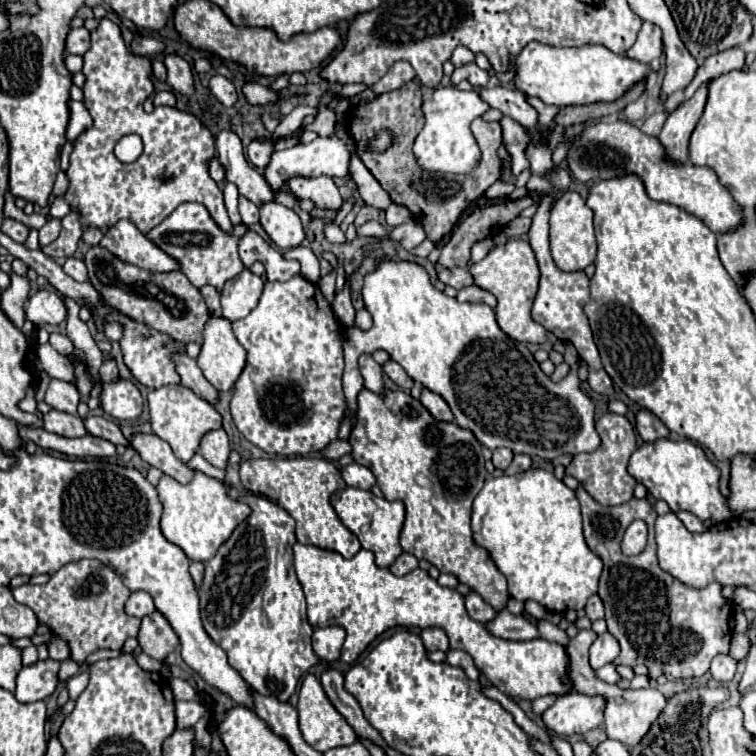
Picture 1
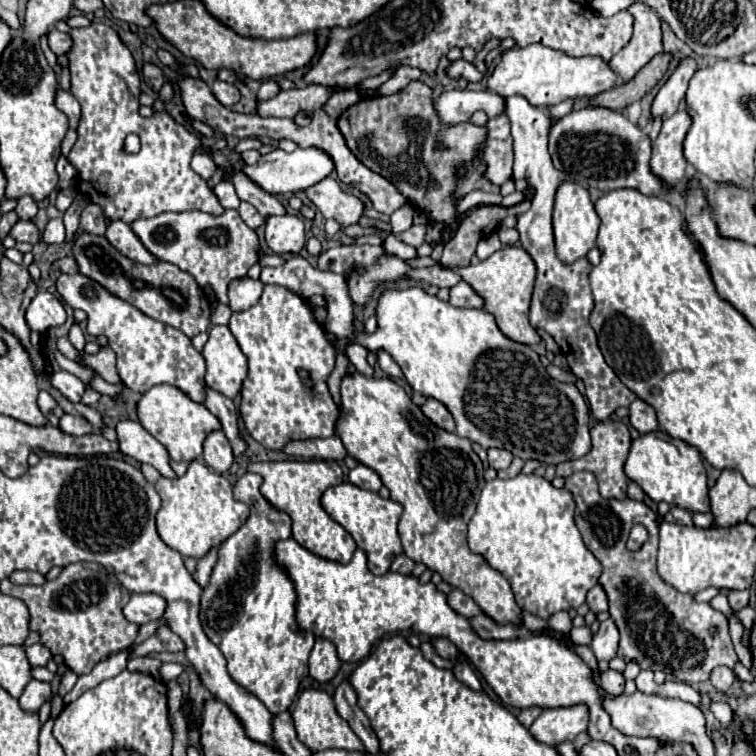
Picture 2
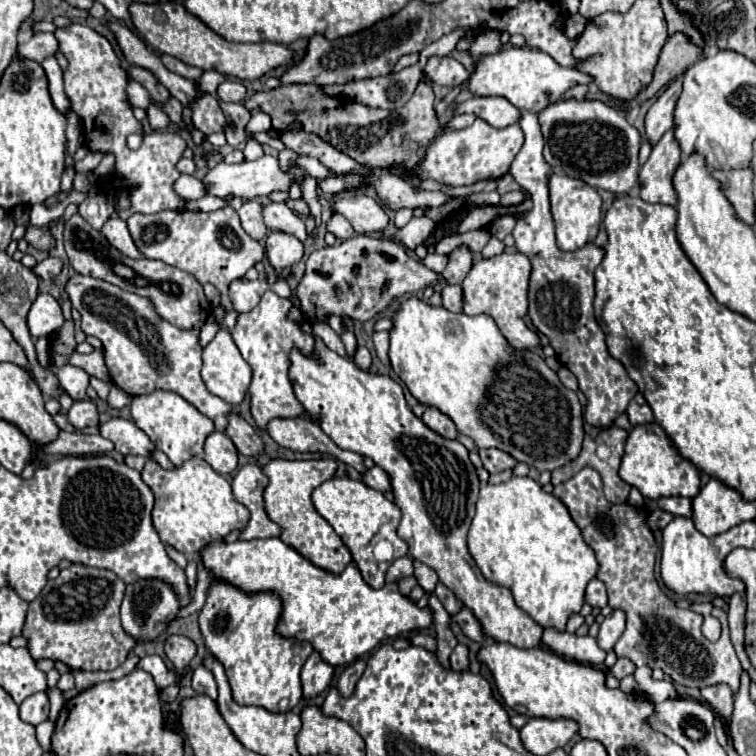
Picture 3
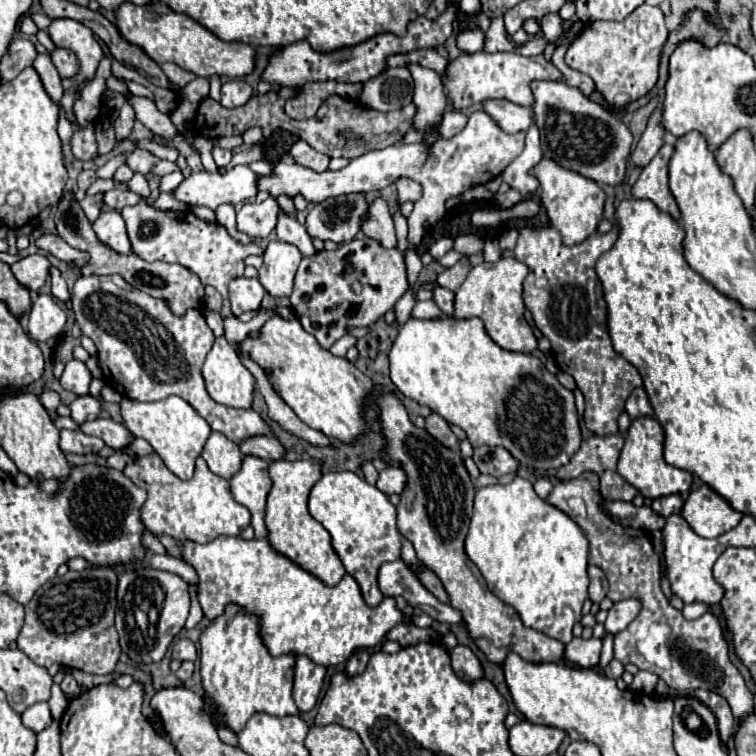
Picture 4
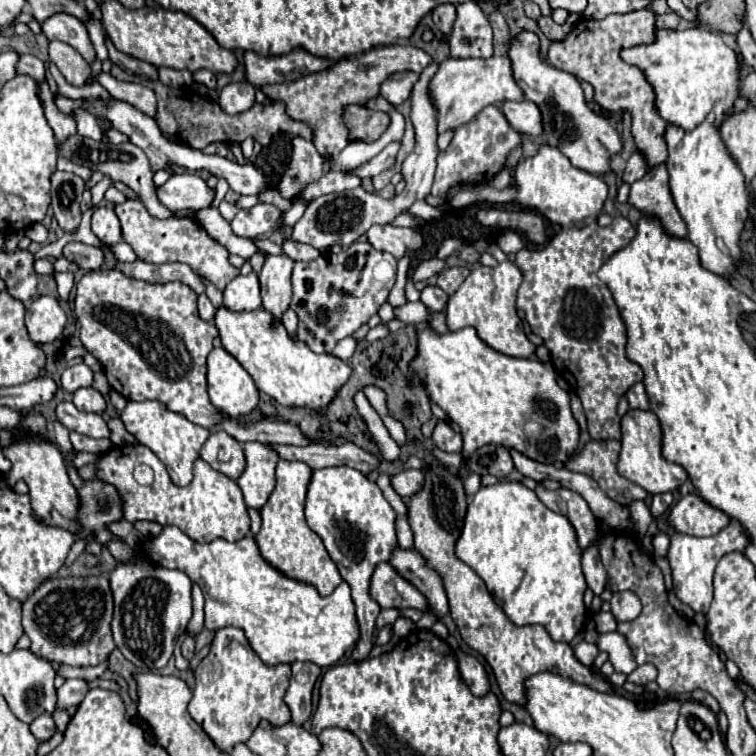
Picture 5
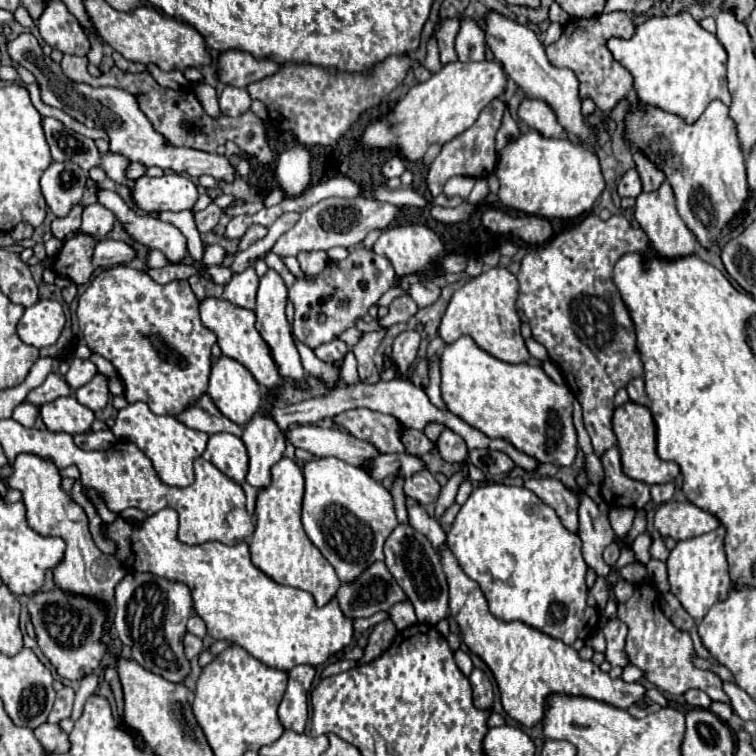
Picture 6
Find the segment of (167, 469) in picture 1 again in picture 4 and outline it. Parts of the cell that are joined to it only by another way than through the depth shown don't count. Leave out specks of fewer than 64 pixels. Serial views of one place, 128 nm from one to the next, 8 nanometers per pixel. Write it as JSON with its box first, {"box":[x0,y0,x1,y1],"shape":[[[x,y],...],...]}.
{"box":[80,418,134,450],"shape":[[[98,418],[94,422],[82,424],[80,428],[88,436],[102,438],[106,442],[106,446],[110,446],[114,450],[122,450],[122,448],[126,448],[134,440],[134,434],[122,422],[114,422],[112,418],[108,418],[108,420]]]}

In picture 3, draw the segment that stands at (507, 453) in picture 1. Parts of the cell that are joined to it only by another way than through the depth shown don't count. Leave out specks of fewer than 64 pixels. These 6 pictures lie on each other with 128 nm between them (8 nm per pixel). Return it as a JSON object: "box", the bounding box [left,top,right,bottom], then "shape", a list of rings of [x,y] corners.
{"box":[480,448,516,474],"shape":[[[498,448],[480,450],[480,458],[482,458],[484,468],[486,468],[490,474],[498,474],[498,472],[502,472],[502,470],[506,470],[506,468],[514,468],[514,466],[516,466],[516,460],[514,460],[510,454],[498,450]]]}

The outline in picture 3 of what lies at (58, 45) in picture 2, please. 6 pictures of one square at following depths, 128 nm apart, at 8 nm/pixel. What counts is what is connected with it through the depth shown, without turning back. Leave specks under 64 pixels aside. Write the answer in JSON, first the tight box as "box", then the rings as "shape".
{"box":[18,32,58,62],"shape":[[[38,32],[32,36],[30,42],[18,48],[20,56],[28,56],[30,60],[42,62],[48,56],[54,56],[58,52],[58,40],[52,32]]]}

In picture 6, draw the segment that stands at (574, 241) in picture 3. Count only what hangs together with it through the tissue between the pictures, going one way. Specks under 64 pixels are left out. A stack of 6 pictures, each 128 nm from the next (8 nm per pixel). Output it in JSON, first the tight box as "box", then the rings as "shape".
{"box":[496,130,606,220],"shape":[[[532,130],[500,152],[496,176],[500,180],[498,200],[504,206],[548,220],[576,218],[592,210],[606,186],[598,156],[590,148],[574,144],[568,138],[546,138]]]}

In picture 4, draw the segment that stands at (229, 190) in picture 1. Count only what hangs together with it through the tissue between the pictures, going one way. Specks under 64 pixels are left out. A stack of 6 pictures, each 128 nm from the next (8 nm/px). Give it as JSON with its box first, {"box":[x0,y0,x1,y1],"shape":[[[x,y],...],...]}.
{"box":[160,172,184,192],"shape":[[[182,172],[166,174],[166,176],[164,176],[164,180],[162,180],[162,184],[160,184],[160,190],[162,190],[162,192],[174,192],[182,180],[184,180]]]}

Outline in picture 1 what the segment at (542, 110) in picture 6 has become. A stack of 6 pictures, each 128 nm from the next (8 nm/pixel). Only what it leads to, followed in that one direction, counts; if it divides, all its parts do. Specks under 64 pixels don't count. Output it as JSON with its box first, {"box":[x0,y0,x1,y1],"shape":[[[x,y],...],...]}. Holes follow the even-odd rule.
{"box":[414,86,490,174],"shape":[[[454,86],[448,88],[436,88],[434,94],[422,102],[422,112],[426,118],[424,128],[414,140],[414,158],[418,166],[426,172],[444,172],[444,174],[468,174],[472,172],[480,158],[472,158],[474,154],[480,156],[476,148],[474,136],[470,132],[470,124],[474,118],[482,116],[490,106],[484,104],[476,90],[462,92]],[[466,148],[466,150],[464,150]]]}

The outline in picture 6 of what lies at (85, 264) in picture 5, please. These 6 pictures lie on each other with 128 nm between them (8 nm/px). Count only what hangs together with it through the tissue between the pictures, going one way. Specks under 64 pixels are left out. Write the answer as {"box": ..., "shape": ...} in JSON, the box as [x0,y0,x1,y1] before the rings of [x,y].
{"box":[92,240,136,268],"shape":[[[100,240],[94,246],[92,252],[92,262],[96,268],[112,268],[118,264],[124,264],[128,260],[132,260],[136,256],[136,252],[132,250],[132,246],[124,244],[124,242],[116,242],[116,240]]]}

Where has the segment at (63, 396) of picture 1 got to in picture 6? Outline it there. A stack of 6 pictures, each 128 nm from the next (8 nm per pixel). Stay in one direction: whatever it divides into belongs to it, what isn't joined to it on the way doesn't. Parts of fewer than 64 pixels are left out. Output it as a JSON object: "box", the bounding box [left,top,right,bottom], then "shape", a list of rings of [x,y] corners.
{"box":[64,358,96,390],"shape":[[[74,358],[74,360],[70,362],[70,370],[66,372],[64,380],[68,382],[68,386],[70,386],[70,388],[78,390],[80,386],[88,384],[94,376],[96,376],[96,366],[94,366],[90,360]]]}

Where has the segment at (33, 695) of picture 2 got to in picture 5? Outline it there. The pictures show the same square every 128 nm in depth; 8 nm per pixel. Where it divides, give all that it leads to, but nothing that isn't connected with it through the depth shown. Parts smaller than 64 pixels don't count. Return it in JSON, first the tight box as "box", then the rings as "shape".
{"box":[30,712,56,742],"shape":[[[44,712],[36,720],[30,722],[30,732],[36,736],[38,742],[44,742],[44,740],[48,740],[56,732],[56,724],[54,724],[52,716],[48,712]]]}

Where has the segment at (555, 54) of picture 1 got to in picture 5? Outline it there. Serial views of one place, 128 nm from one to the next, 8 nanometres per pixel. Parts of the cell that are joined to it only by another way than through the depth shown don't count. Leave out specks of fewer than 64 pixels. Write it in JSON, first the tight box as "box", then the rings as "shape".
{"box":[430,56,524,132],"shape":[[[508,56],[492,58],[446,58],[430,82],[430,94],[438,108],[438,128],[446,132],[472,120],[484,106],[500,104],[502,100],[522,102],[524,92],[512,76],[512,62]]]}

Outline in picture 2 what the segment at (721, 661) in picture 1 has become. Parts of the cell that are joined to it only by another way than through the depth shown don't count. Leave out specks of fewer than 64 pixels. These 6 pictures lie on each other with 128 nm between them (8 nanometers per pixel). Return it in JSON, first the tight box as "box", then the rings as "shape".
{"box":[710,666,736,692],"shape":[[[716,666],[716,668],[712,670],[712,674],[710,674],[710,682],[714,684],[714,688],[716,688],[718,692],[726,692],[726,690],[732,686],[734,678],[736,678],[736,674],[734,674],[732,668],[728,668],[728,666]]]}

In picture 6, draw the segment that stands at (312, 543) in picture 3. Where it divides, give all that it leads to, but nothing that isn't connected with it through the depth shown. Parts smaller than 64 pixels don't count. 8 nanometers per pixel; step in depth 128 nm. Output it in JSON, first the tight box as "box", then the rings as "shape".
{"box":[250,458,340,606],"shape":[[[282,458],[278,464],[272,466],[272,484],[258,492],[256,530],[250,540],[250,556],[252,562],[272,580],[276,580],[278,584],[306,590],[314,596],[318,606],[324,606],[340,588],[340,580],[332,564],[310,542],[310,538],[302,528],[300,522],[302,494],[304,494],[302,466],[298,466],[290,458]]]}

